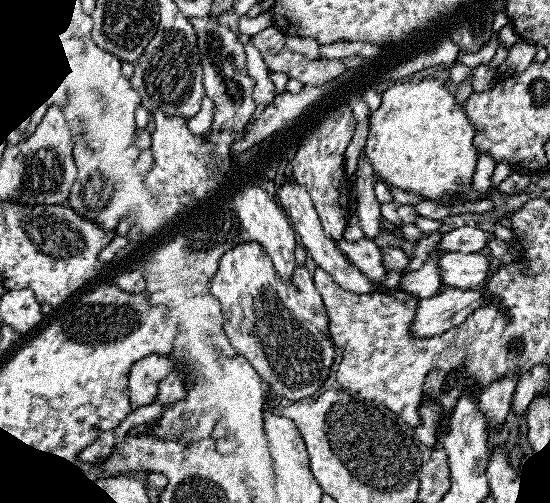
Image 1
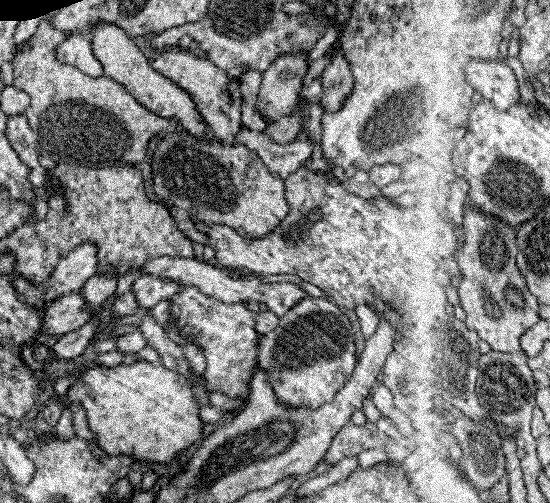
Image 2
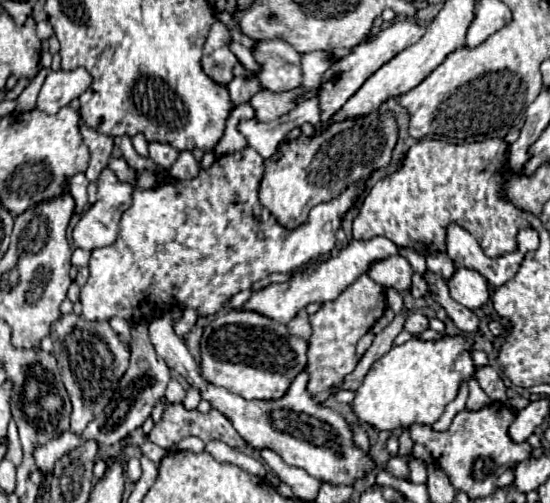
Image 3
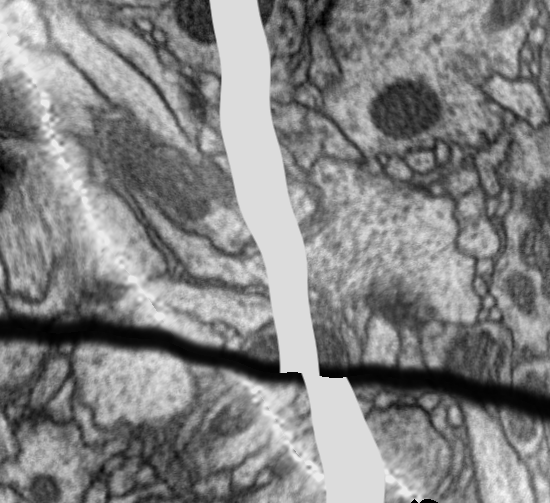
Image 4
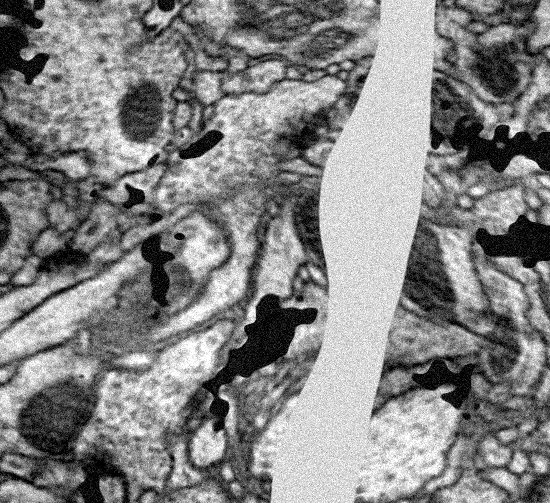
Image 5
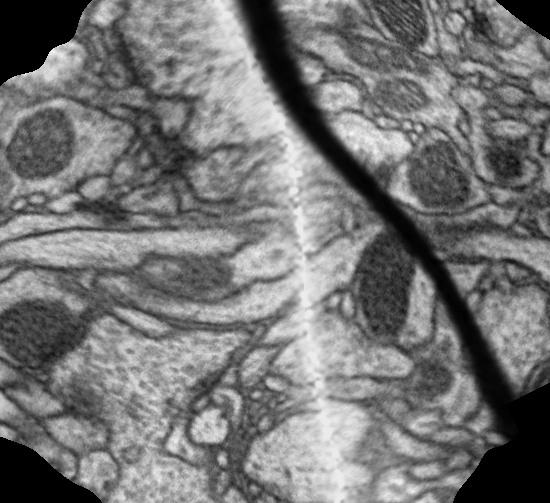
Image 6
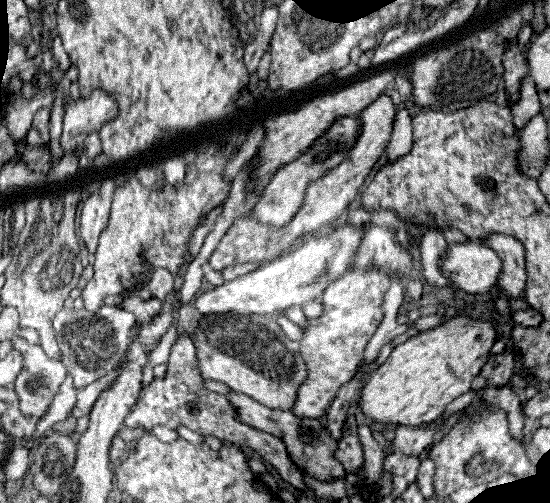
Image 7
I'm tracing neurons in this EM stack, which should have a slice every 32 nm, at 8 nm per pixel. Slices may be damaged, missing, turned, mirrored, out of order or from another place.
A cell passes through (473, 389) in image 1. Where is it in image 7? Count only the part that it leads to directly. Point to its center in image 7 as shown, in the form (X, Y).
(549, 56)

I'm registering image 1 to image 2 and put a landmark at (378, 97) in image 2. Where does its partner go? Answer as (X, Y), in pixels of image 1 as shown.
(111, 349)

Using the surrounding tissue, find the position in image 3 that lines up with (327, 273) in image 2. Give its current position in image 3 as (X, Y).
(224, 280)

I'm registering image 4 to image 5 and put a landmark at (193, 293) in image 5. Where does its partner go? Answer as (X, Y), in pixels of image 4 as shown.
(181, 220)

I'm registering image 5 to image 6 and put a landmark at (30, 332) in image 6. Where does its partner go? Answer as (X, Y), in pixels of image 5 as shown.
(50, 422)

